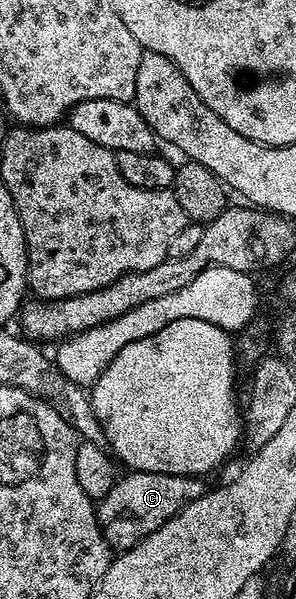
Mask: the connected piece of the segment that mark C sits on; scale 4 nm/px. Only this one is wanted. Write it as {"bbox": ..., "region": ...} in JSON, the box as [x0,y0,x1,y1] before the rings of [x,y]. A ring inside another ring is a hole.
{"bbox":[96,472,207,550],"region":[[[126,472],[118,476],[111,491],[107,491],[107,495],[100,498],[96,506],[101,534],[114,550],[127,550],[139,544],[142,539],[151,535],[159,527],[163,527],[163,523],[171,520],[187,503],[201,498],[207,492],[205,483],[202,478],[193,476]]]}

